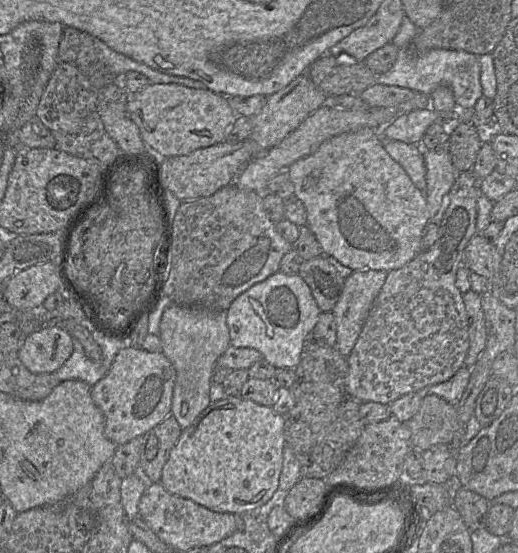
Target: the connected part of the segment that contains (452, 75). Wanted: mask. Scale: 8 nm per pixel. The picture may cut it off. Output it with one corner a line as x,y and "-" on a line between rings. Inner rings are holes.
404,16
400,29
392,40
392,43
399,48
396,60
386,73
377,76
376,84
408,88
428,96
437,87
447,86
453,92
458,109
472,111
478,99
483,96
479,56
464,50
452,49
431,49
419,53
414,49
412,42
418,32
419,29

